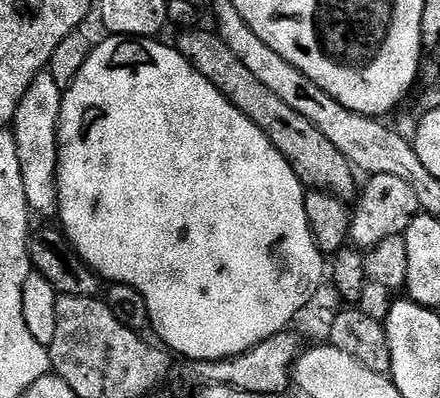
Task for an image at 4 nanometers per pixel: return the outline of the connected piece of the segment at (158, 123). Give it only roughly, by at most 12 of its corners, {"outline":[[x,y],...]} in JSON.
{"outline":[[157,38],[61,99],[59,226],[174,355],[288,331],[306,187]]}

